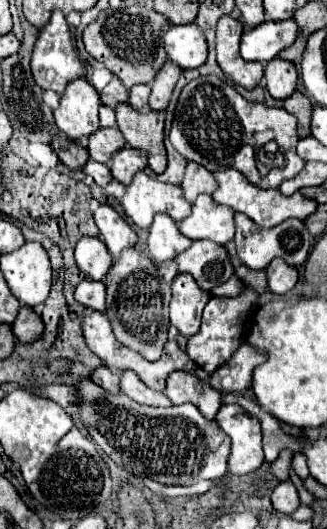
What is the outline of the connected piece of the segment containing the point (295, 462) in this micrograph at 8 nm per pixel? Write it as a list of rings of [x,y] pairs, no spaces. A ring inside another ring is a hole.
[[[296,453],[296,455],[292,457],[292,469],[298,473],[300,479],[306,479],[306,477],[310,475],[308,469],[306,469],[306,457],[304,457],[302,453]]]

